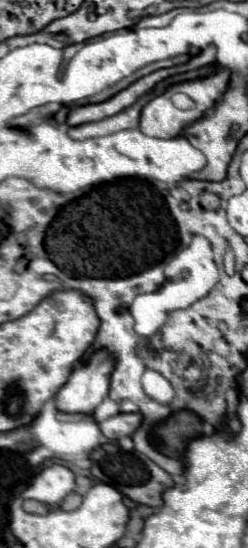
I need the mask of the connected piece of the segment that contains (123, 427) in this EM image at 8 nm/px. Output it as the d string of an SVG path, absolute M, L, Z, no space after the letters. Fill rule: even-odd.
M116 414L104 422L100 422L100 430L106 438L118 440L122 436L130 436L138 424L140 424L140 414Z

